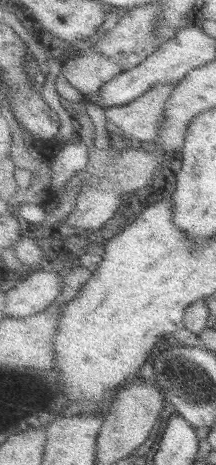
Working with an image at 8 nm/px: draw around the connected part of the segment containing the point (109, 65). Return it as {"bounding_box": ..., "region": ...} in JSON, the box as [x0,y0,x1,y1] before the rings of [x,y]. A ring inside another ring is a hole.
{"bounding_box":[62,45,125,97],"region":[[[96,45],[82,46],[82,55],[63,64],[62,73],[69,83],[84,96],[90,97],[102,93],[104,85],[125,73],[125,68],[110,58]]]}

